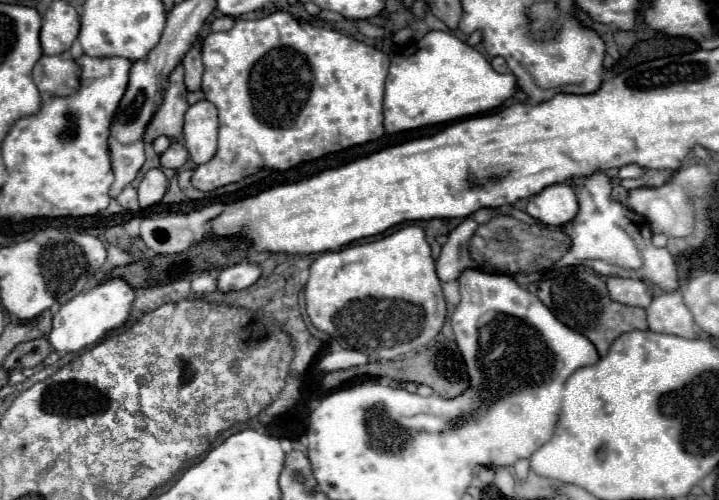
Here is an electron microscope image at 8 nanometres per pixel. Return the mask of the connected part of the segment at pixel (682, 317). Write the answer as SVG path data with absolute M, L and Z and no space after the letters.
M679 290L655 296L647 308L647 322L653 332L695 338L695 322L689 308L683 304Z

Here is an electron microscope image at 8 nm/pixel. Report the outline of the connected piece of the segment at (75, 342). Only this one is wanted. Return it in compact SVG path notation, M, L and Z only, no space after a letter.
M121 278L107 280L89 290L83 290L73 300L63 304L59 312L53 316L53 330L47 336L51 348L59 354L79 354L85 348L97 344L107 332L121 328L127 322L135 300L133 294L133 288Z

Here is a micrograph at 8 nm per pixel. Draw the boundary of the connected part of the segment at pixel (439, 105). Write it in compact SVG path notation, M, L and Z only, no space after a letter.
M429 32L421 40L409 44L399 54L393 56L391 68L385 80L385 98L383 98L383 126L387 134L397 134L403 130L453 122L469 116L477 116L499 108L507 98L511 98L517 90L513 74L497 74L491 64L485 60L481 52L473 46L461 42L457 36L449 32Z

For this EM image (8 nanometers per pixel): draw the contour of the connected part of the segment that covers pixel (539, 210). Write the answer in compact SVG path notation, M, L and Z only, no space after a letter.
M569 184L547 186L527 204L527 214L549 226L563 226L577 214L577 196Z

